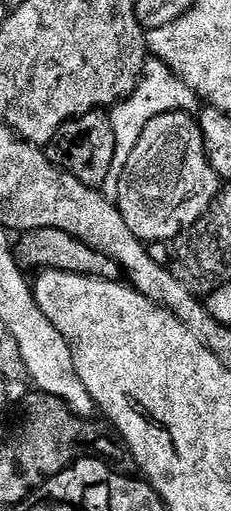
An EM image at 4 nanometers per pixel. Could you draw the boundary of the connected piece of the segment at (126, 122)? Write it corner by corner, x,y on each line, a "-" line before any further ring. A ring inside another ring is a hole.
148,59
143,62
143,73
139,76
139,82
129,96
120,101
110,110
111,126
113,127
113,139
115,150
113,151
112,174
117,175
125,167
137,139
141,139
141,131
157,119
157,115
166,113
190,113
198,114
201,108
199,96
190,89
180,77
160,61

